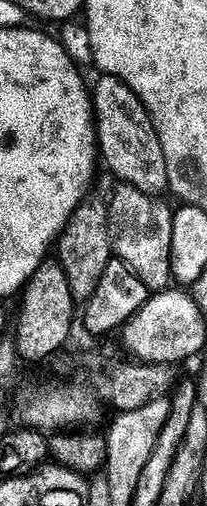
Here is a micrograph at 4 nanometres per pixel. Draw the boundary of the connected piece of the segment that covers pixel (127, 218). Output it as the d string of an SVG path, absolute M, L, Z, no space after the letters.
M119 184L108 201L108 224L112 234L112 249L117 260L125 265L136 261L134 274L152 291L166 291L174 281L172 269L172 225L175 210L162 202L163 198L140 191L131 185Z

